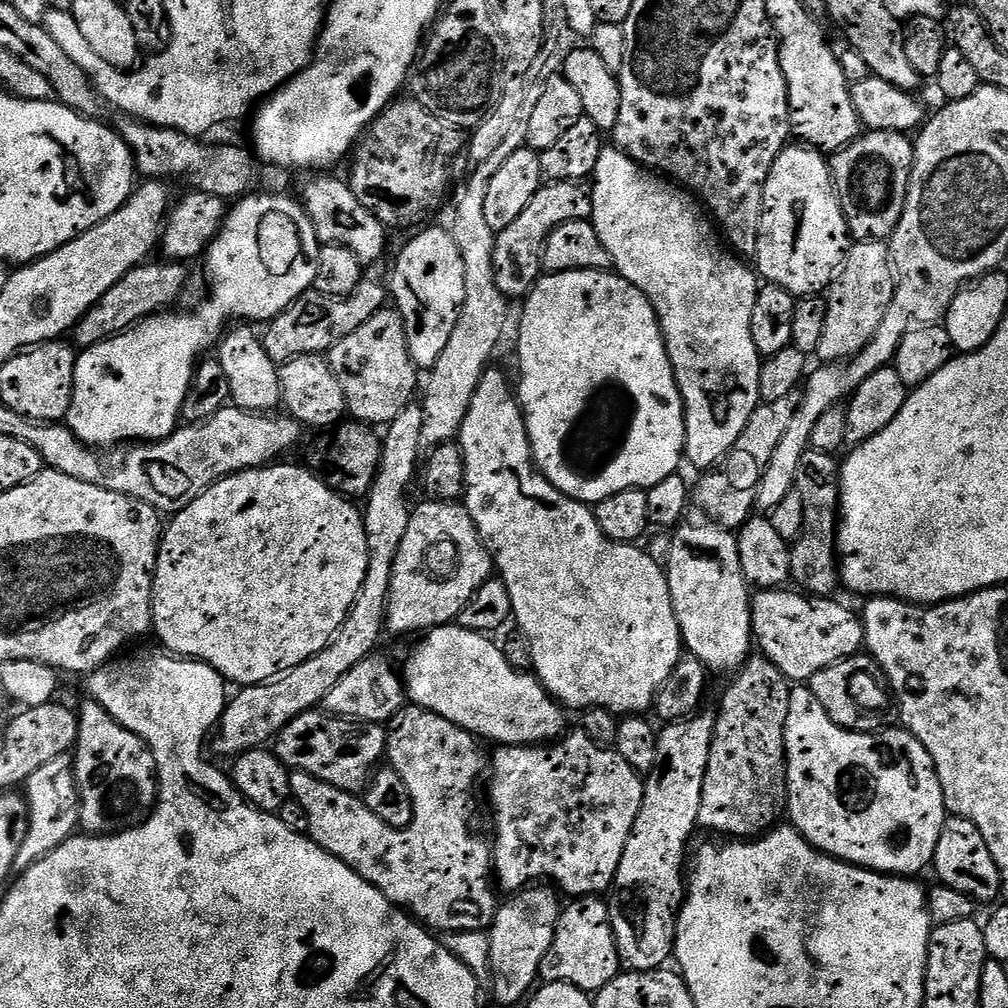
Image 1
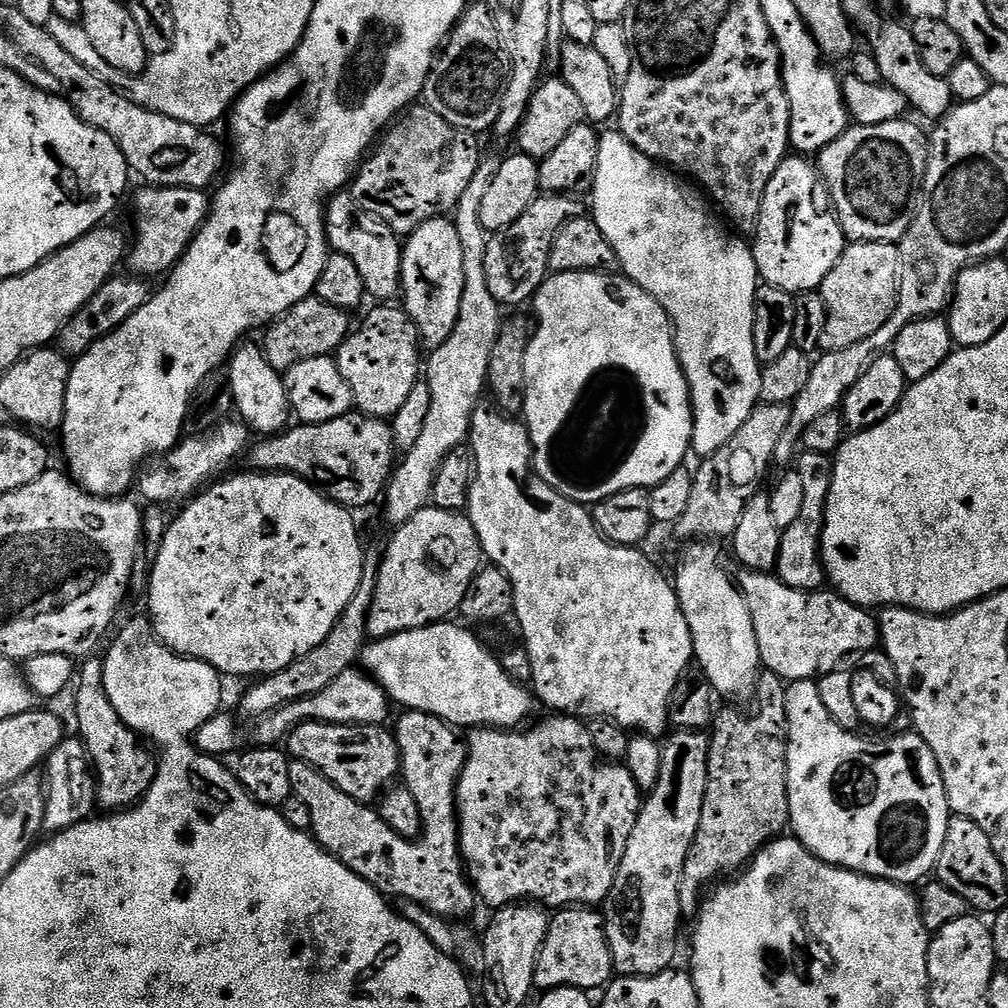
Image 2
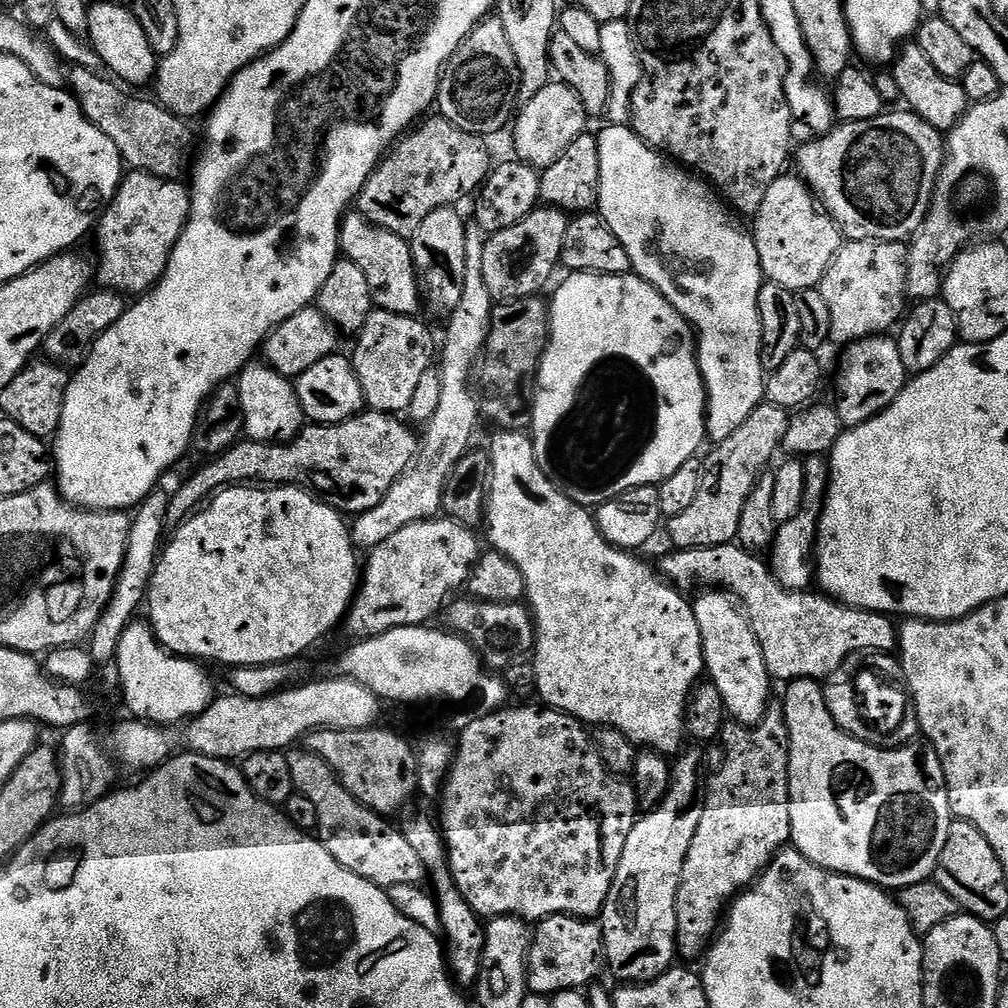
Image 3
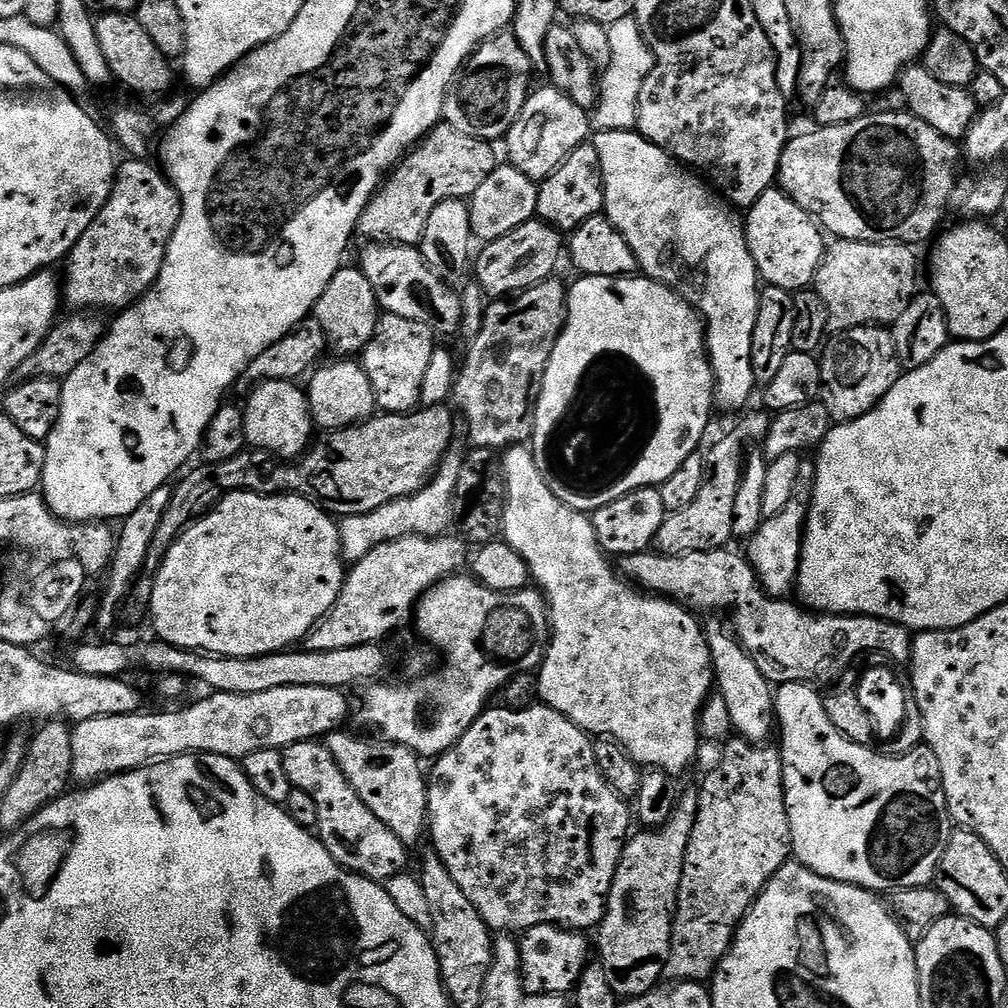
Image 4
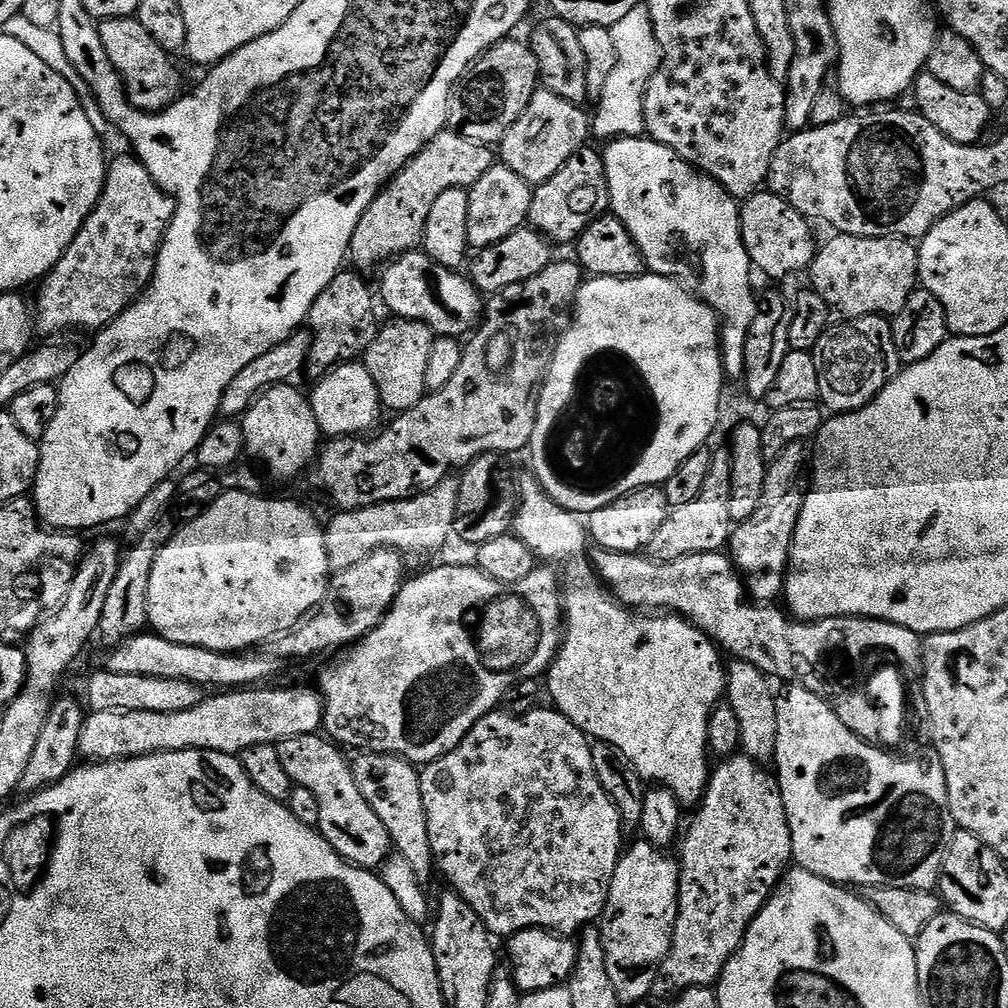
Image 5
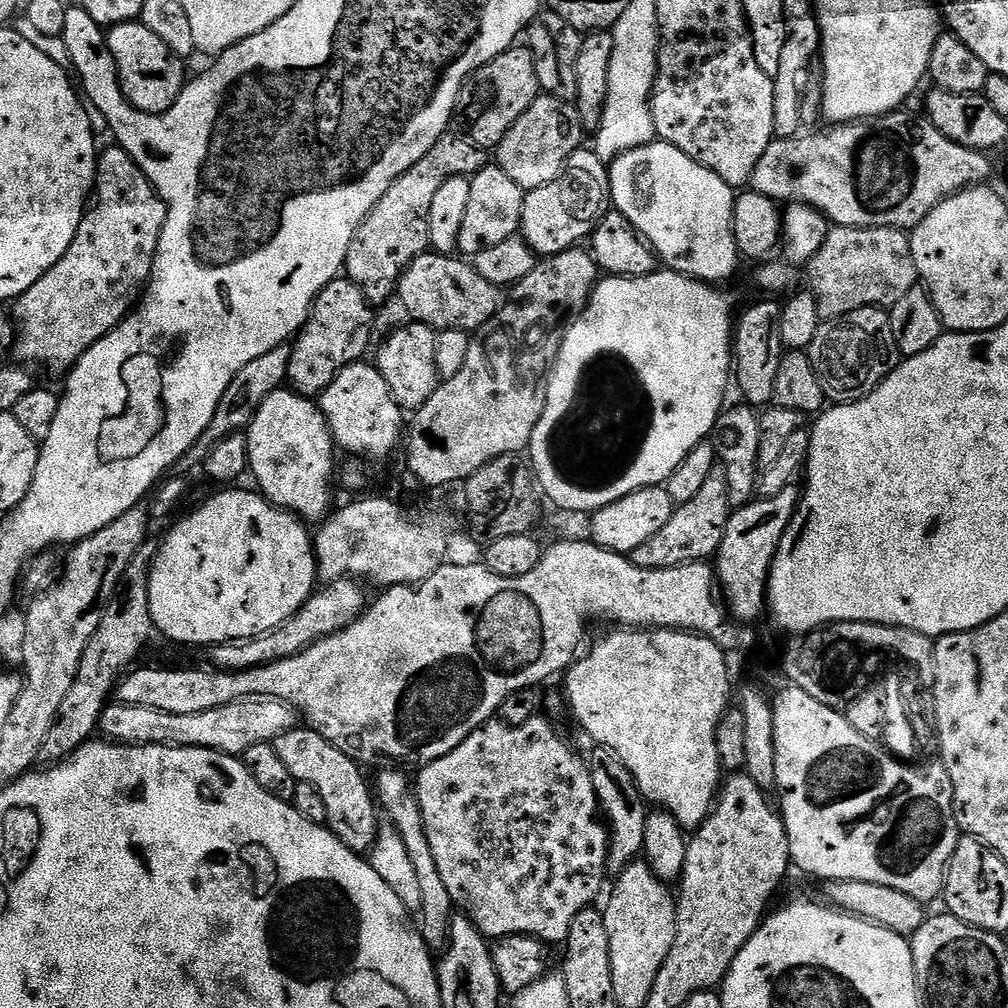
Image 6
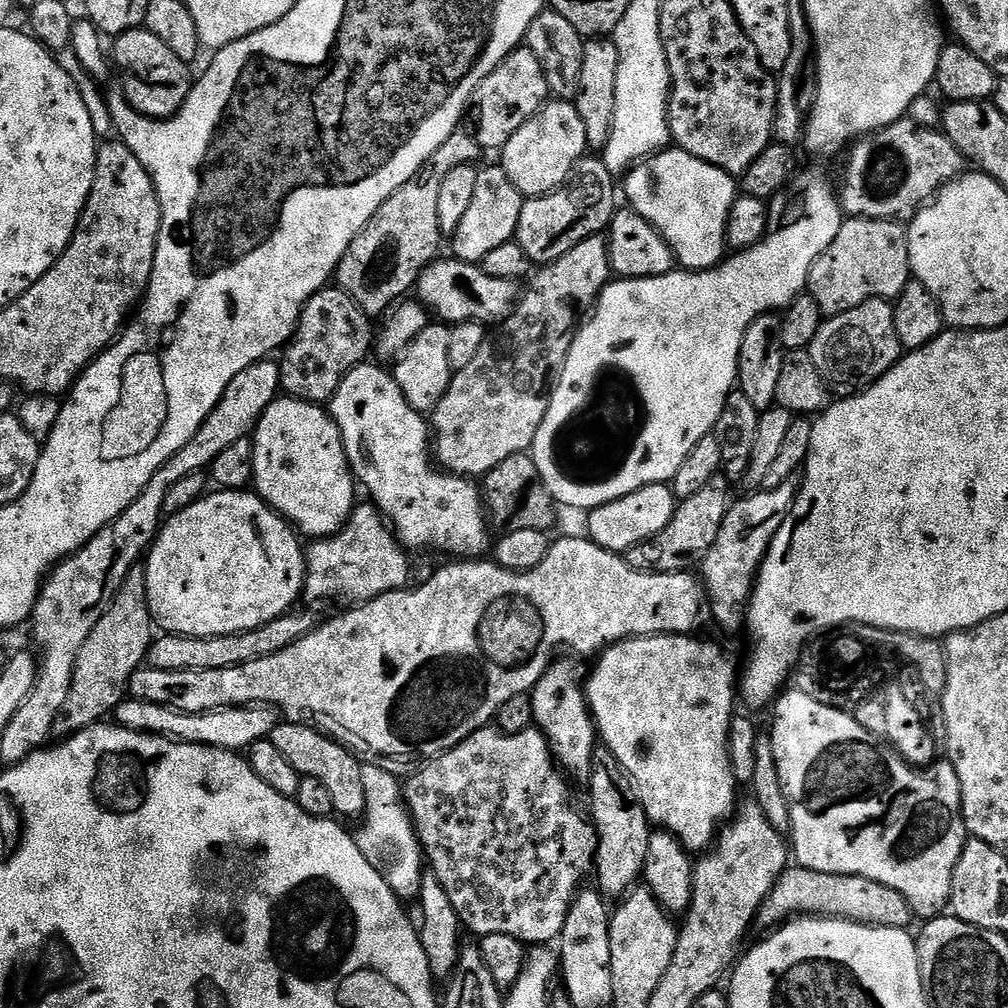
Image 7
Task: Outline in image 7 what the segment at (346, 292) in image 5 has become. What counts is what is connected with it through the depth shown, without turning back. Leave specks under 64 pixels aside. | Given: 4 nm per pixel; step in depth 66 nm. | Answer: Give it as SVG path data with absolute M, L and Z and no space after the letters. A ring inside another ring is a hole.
M340 287L320 288L305 302L296 331L279 357L281 389L293 400L309 400L318 405L331 401L338 386L342 386L342 378L369 359L368 351L374 348L372 324L362 306Z

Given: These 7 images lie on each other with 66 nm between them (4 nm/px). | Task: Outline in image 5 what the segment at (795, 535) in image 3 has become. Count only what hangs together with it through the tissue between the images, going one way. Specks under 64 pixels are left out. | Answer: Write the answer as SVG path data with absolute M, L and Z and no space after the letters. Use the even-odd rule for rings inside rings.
M794 490L778 502L765 502L750 518L739 521L733 527L730 541L732 562L744 578L747 595L757 604L768 606L783 597L784 578L788 575L788 555L798 518L802 514L804 497L803 491Z

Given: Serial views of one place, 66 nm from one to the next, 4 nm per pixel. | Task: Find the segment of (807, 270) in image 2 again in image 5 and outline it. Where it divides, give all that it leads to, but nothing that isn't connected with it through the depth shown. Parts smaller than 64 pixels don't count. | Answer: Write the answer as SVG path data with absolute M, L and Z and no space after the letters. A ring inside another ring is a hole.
M761 190L740 204L742 242L746 246L752 267L757 273L765 272L772 280L784 280L795 272L811 269L817 254L817 241L812 241L812 228L807 216L790 206L781 196Z

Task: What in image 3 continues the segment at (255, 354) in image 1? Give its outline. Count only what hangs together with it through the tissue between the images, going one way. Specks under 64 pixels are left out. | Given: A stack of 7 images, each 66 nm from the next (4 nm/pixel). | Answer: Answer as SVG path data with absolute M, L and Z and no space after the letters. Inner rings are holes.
M249 363L242 369L235 381L240 395L240 405L244 415L244 432L247 439L269 444L279 444L294 439L305 427L306 417L300 399L296 397L293 381L287 376L279 376L267 363Z

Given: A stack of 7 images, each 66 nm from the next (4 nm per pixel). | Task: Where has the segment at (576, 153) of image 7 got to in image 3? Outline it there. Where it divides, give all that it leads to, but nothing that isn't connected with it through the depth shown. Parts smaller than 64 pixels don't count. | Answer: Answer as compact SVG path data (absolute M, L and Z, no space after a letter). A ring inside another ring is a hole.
M549 82L530 102L526 102L515 113L514 123L511 125L512 148L515 159L521 164L529 164L532 168L543 170L554 166L558 158L562 158L562 153L566 151L566 146L574 142L574 138L585 135L589 131L590 117L578 102L578 94L570 90L570 86L559 82Z

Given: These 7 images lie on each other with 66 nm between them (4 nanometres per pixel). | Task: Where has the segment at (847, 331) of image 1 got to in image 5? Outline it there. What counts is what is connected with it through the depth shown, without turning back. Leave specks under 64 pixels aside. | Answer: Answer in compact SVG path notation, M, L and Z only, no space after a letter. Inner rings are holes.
M833 235L833 240L819 245L818 251L812 260L810 287L813 292L822 294L829 309L836 312L837 317L844 320L853 320L863 316L894 317L906 306L906 298L915 292L920 275L920 253L913 241L899 236L883 236L882 238L862 238L861 236Z

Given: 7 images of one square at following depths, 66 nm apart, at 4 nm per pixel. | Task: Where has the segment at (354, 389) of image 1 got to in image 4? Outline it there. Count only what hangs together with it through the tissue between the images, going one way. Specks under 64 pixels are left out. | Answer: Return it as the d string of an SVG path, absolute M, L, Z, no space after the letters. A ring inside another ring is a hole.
M381 315L374 330L374 338L370 338L362 353L362 367L366 378L370 378L376 406L381 413L407 414L420 404L422 378L426 378L430 354L434 354L438 347L436 339L437 333L428 324L413 322L411 318Z

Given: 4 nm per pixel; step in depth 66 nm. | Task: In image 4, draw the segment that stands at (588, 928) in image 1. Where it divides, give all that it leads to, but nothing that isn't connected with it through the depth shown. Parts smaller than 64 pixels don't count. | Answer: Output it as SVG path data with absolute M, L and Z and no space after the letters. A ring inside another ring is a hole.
M543 924L528 928L519 937L522 986L530 996L564 996L575 989L590 963L588 940L583 931Z

